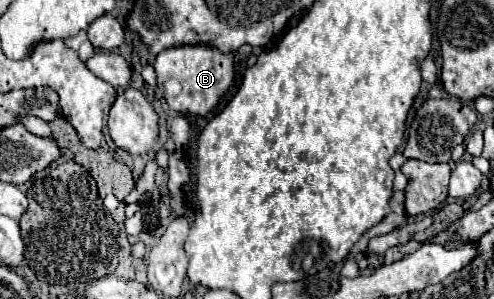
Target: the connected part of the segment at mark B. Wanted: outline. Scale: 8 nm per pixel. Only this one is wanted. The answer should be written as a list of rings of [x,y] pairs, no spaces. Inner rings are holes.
[[[213,45],[169,47],[157,55],[153,67],[159,83],[157,95],[163,97],[173,111],[191,115],[207,115],[231,87],[235,77],[233,53],[223,53]]]

